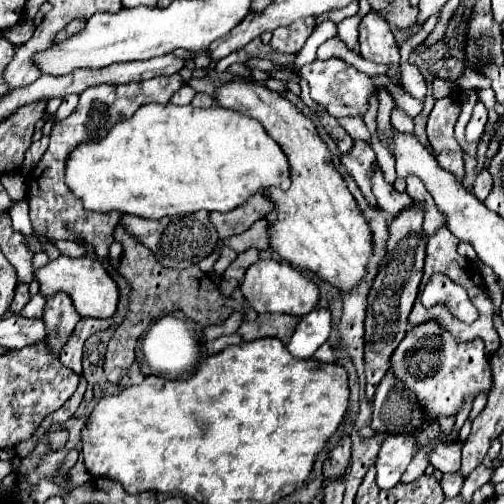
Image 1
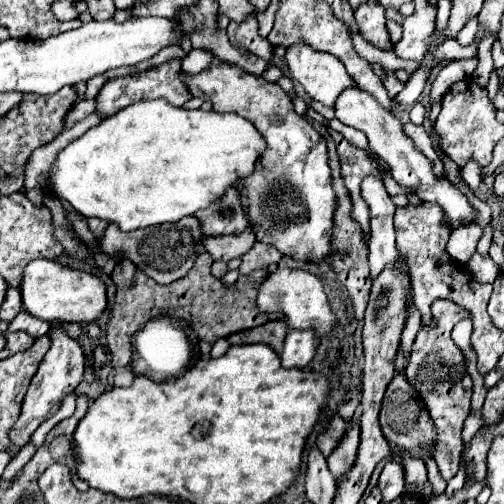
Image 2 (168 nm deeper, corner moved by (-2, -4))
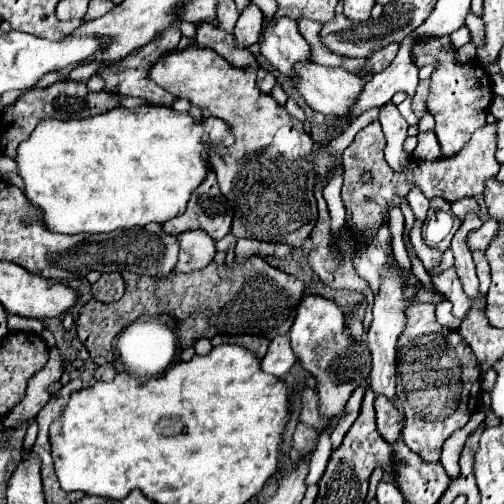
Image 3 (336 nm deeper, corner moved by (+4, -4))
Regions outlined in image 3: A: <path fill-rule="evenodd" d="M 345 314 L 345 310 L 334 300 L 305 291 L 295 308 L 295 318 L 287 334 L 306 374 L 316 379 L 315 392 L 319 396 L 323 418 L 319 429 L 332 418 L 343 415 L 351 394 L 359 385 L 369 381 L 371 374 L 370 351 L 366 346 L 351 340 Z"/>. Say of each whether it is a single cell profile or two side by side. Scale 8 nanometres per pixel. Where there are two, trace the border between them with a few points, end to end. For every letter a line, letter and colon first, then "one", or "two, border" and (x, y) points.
A: one

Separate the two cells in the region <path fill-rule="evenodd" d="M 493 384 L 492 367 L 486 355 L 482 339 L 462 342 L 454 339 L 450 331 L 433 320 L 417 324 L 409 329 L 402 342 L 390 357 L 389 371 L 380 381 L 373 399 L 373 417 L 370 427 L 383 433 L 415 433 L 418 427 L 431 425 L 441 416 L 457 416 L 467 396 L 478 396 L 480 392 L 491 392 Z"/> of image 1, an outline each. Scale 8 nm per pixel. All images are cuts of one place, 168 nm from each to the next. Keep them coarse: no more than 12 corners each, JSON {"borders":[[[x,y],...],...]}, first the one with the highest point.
{"borders":[[[433,320],[409,329],[389,371],[423,426],[491,392],[482,339]],[[391,371],[376,390],[369,425],[383,433],[423,426],[416,395]]]}

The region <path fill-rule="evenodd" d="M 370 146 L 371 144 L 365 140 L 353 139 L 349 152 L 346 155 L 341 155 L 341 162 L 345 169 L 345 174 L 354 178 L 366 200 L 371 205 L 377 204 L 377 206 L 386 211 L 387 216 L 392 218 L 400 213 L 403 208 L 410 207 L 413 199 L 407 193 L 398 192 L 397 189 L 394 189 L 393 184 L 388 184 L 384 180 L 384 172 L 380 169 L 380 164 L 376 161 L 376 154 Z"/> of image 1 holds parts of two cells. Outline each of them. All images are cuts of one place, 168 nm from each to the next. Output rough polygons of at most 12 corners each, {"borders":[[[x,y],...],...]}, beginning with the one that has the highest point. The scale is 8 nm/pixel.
{"borders":[[[353,139],[341,155],[345,174],[352,176],[371,205],[377,200],[370,183],[376,154],[365,140]],[[374,162],[369,179],[377,206],[390,218],[412,205]]]}

